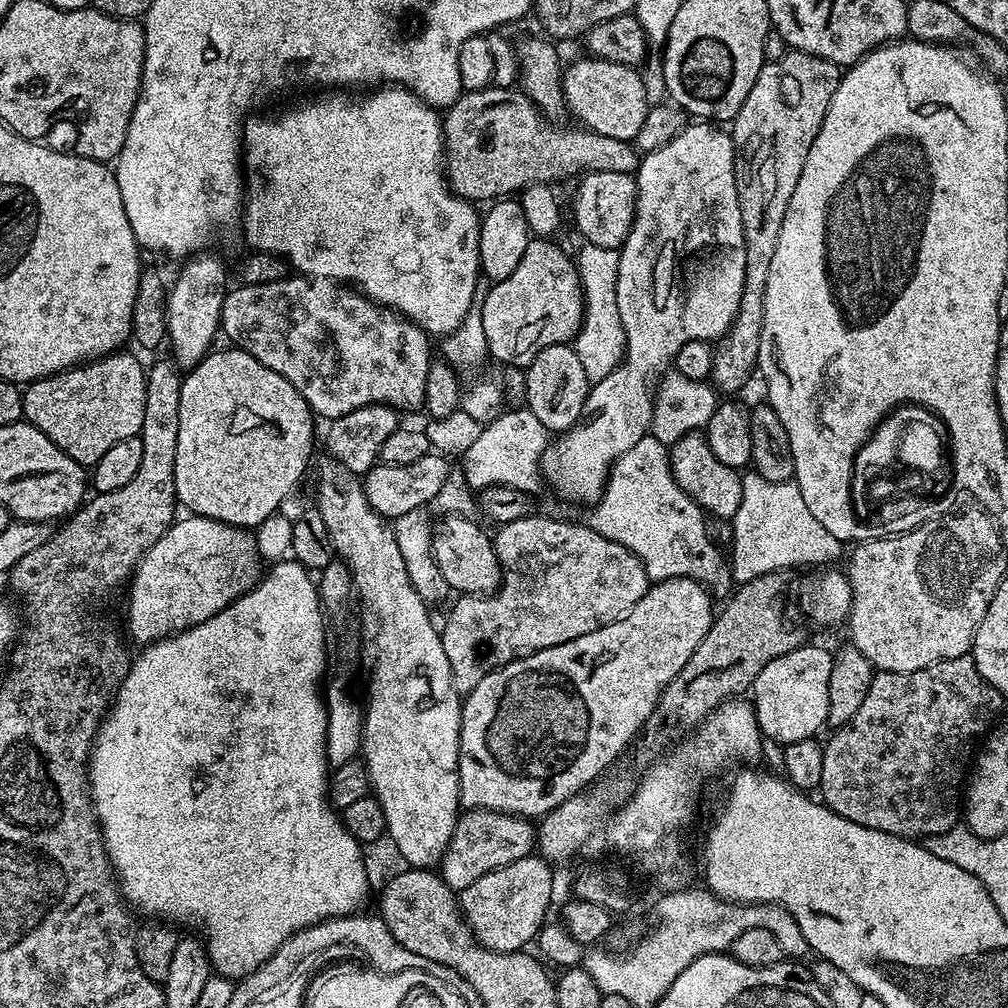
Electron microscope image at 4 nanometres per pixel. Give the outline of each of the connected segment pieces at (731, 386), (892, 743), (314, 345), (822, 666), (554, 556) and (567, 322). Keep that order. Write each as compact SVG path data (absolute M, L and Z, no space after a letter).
M795 50L785 51L782 58L764 63L746 102L738 110L736 119L731 121L730 135L734 146L734 174L738 186L738 206L742 206L742 230L746 238L746 272L740 313L732 324L732 329L720 337L712 353L711 383L721 393L736 392L748 384L758 365L758 342L762 334L764 317L764 291L766 274L770 272L770 258L774 258L774 246L778 246L778 230L782 230L782 218L786 218L786 206L790 206L790 194L798 186L798 177L802 175L802 165L806 163L806 154L818 138L818 130L826 118L830 98L840 85L841 69L837 65Z
M971 654L949 660L939 660L922 670L913 672L877 671L866 690L866 698L862 698L862 706L858 706L854 718L850 718L850 722L835 729L831 733L832 737L824 744L822 782L818 789L819 799L827 804L830 810L842 814L842 818L850 818L850 822L858 822L858 826L903 836L906 840L920 842L930 836L946 834L952 828L957 827L958 817L962 812L962 781L966 776L966 769L969 767L982 737L997 723L998 717L1001 715L1001 713L999 714L1000 704L1002 704L1002 697L998 694L998 690L994 690L994 686L990 686L990 682L986 682L986 678L982 678L982 674L978 674Z
M288 274L280 281L262 282L261 285L241 283L239 287L233 292L231 289L225 295L222 314L220 315L220 327L223 335L228 335L232 339L229 341L235 347L241 348L242 351L254 358L258 358L258 362L262 362L262 366L270 366L270 370L282 374L282 378L286 378L286 382L290 382L290 386L294 386L294 390L298 390L298 394L302 394L302 398L306 398L306 402L317 417L325 416L325 421L334 422L346 414L350 414L350 410L358 410L362 406L370 406L371 404L386 404L397 410L403 410L403 408L419 409L423 405L426 394L426 370L433 362L434 353L428 349L428 343L430 343L428 333L419 328L412 320L405 320L399 312L394 312L391 308L384 307L383 304L369 300L355 287L341 286L334 280L313 280L299 274Z
M807 644L774 658L774 662L766 662L750 689L750 703L756 709L756 721L761 733L767 739L769 736L770 739L777 740L777 745L780 746L811 740L817 735L816 731L828 723L828 683L833 653Z
M533 514L526 518L518 518L518 522L499 525L495 530L497 532L494 532L494 543L498 562L500 563L499 588L487 596L461 595L457 599L460 601L449 610L448 621L442 624L440 634L442 650L446 650L446 658L450 658L452 683L464 694L469 692L474 686L478 686L478 682L482 682L484 675L492 671L493 668L499 668L502 664L509 664L511 660L519 660L521 656L534 654L538 650L546 650L550 646L562 646L562 642L570 642L574 638L582 638L582 634L590 634L594 630L598 630L602 625L622 618L639 602L642 594L646 594L646 590L650 586L650 581L646 574L646 566L642 564L640 559L630 550L626 550L626 546L622 546L613 540L602 538L602 534L598 534L593 528L589 528L587 523L571 524L568 520L551 520L548 516Z
M548 238L529 239L522 262L514 269L510 278L502 278L491 285L492 289L484 296L484 305L478 308L482 330L486 334L488 356L513 364L519 370L527 369L528 363L546 346L566 344L576 339L584 318L583 288L580 285L576 261L567 256L558 245Z

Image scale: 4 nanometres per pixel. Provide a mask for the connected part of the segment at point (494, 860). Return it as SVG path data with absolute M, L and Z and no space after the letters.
M469 808L461 811L456 818L454 834L450 846L446 846L444 857L438 865L438 875L444 879L455 893L466 890L473 882L478 882L482 874L510 866L518 858L526 858L534 852L534 828L525 817L511 816L505 812L491 812L485 808Z

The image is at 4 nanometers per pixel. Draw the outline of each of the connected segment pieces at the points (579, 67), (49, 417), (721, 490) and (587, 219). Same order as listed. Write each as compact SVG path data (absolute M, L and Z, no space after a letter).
M595 58L576 60L563 69L564 103L569 113L577 116L579 123L587 131L597 132L606 138L618 138L629 142L635 141L638 130L642 130L642 122L646 122L646 114L650 107L646 96L646 86L643 85L641 73L631 64L606 62Z
M117 350L98 360L87 361L74 368L66 368L52 376L44 376L41 380L33 380L23 389L24 420L33 424L54 446L58 446L74 462L91 466L106 454L118 442L125 438L139 436L142 430L142 418L146 418L146 375L145 365L140 365L136 356L131 356L128 350Z
M694 431L678 438L676 444L671 445L670 459L678 486L686 490L691 500L708 516L731 521L742 502L742 476L737 469L725 466L723 462L718 462L718 458L714 458L714 450L710 450L707 435Z
M589 172L579 177L572 216L583 239L594 246L619 250L636 216L636 178L631 172Z

